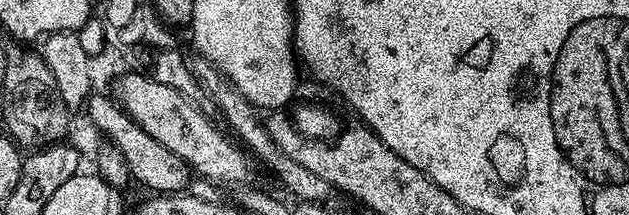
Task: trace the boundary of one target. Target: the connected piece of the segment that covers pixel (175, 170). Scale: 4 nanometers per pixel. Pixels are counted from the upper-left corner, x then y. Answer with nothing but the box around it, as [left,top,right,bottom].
[84,93,192,195]

